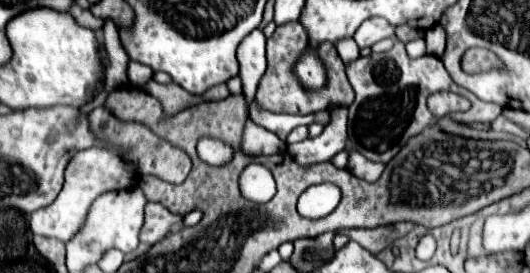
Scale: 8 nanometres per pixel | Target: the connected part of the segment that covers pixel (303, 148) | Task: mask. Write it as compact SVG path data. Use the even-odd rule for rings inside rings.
M331 109L329 115L331 115L331 121L325 125L319 137L305 139L301 143L293 143L287 147L287 151L303 167L329 161L335 153L345 149L347 145L347 109Z

